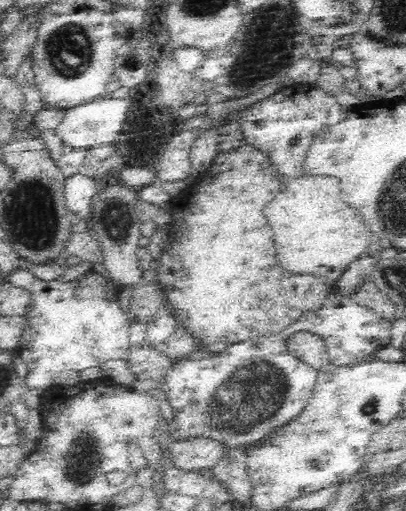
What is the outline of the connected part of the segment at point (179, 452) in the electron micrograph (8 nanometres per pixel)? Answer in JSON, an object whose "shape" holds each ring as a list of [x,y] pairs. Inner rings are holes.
{"shape":[[[201,437],[175,442],[169,448],[169,456],[173,459],[171,463],[183,472],[197,472],[204,467],[210,470],[223,454],[225,449],[222,444]]]}

